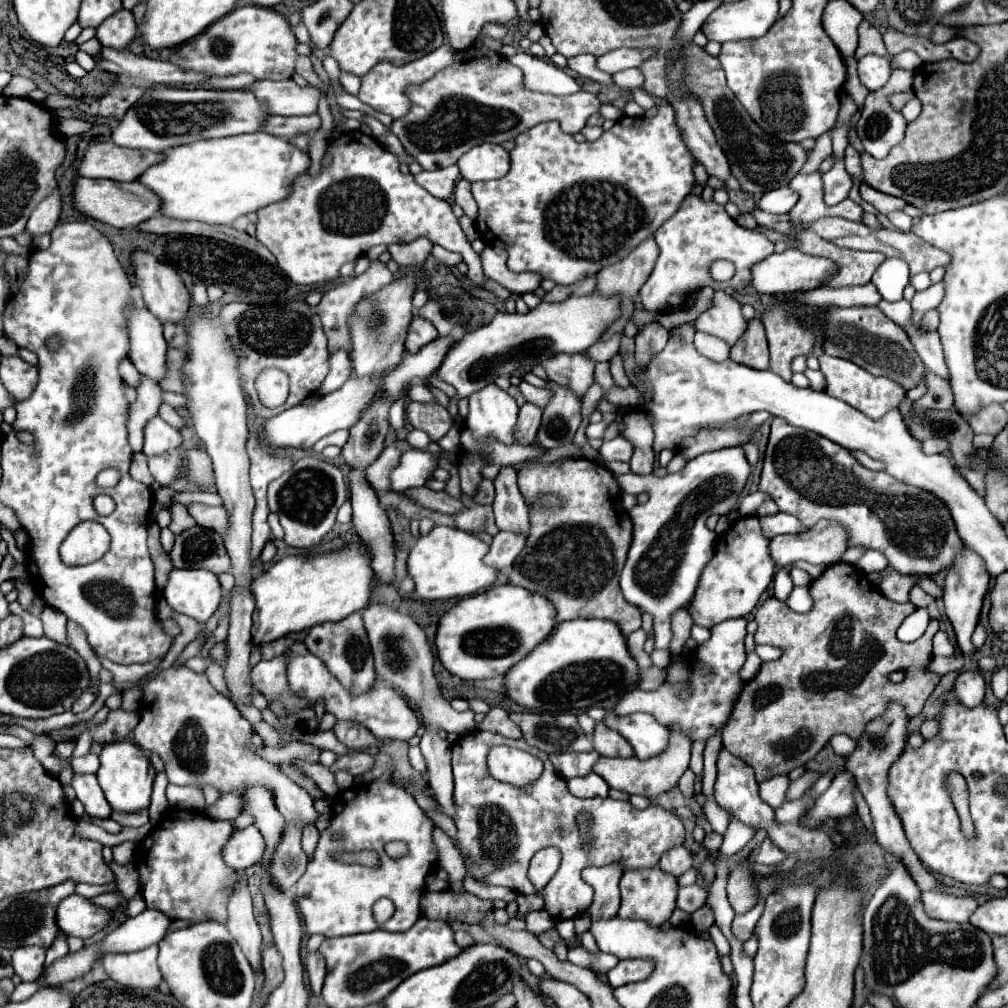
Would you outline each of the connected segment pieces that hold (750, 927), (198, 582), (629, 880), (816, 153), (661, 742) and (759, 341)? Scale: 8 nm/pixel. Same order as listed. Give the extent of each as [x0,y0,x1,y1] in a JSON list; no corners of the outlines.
[[732,900,764,942],[164,570,222,622],[618,868,676,926],[801,131,832,174],[604,714,670,760],[730,318,768,370]]

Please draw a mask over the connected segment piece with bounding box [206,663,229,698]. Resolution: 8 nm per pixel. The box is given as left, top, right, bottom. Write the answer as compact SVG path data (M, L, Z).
M212 663L208 666L206 674L209 681L216 688L216 690L228 698L229 692L224 680L224 669L219 665Z

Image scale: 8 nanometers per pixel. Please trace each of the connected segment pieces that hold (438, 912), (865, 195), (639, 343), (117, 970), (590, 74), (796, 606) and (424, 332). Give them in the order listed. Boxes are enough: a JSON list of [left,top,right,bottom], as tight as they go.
[[420,890,492,924],[860,182,906,214],[636,322,668,366],[102,946,162,990],[568,54,612,84],[786,588,812,612],[406,318,438,352]]

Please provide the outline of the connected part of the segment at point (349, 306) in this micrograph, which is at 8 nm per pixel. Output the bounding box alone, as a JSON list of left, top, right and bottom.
[316,260,394,352]

